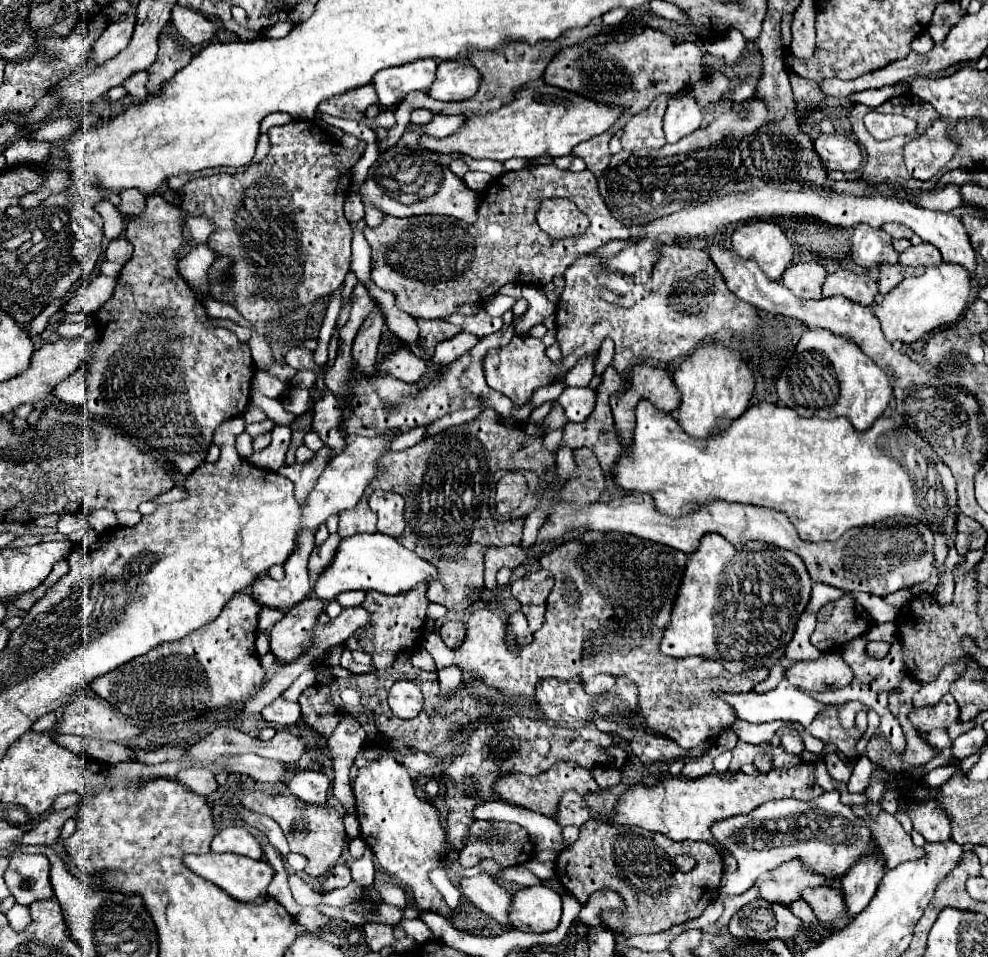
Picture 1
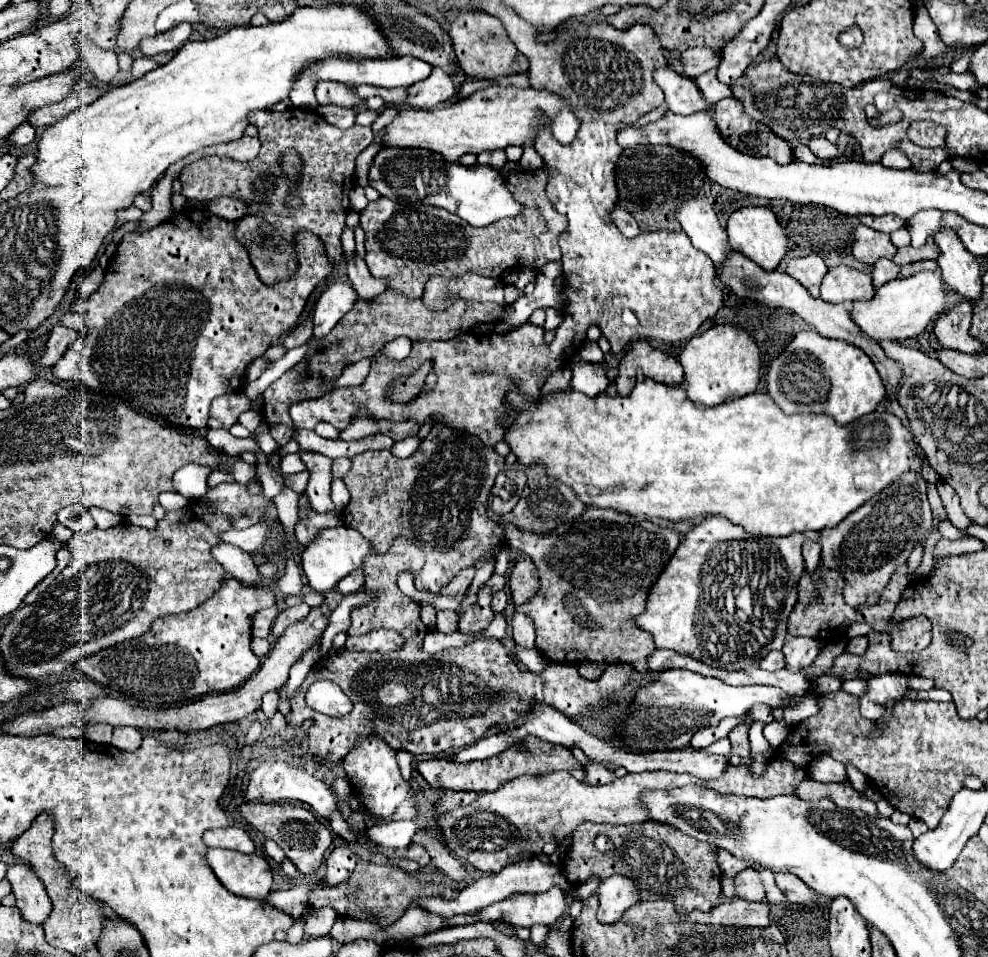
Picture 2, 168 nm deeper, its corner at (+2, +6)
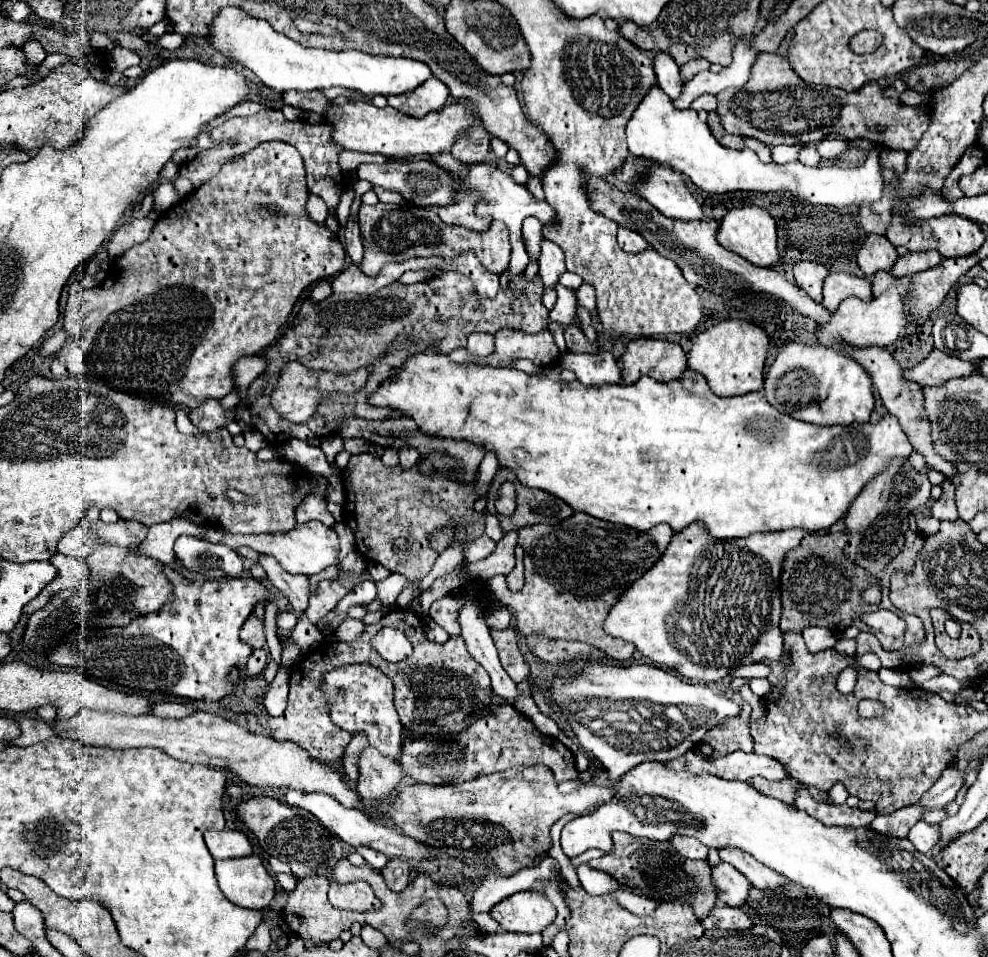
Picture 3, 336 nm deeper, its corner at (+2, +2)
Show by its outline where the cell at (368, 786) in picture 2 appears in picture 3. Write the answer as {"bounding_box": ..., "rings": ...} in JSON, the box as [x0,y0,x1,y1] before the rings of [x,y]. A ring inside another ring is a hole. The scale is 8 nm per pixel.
{"bounding_box":[322,664,402,760],"rings":[[[350,664],[328,672],[322,688],[328,696],[330,718],[336,726],[350,734],[364,732],[368,736],[368,746],[390,760],[400,760],[402,724],[392,702],[392,680],[388,676],[370,664]]]}

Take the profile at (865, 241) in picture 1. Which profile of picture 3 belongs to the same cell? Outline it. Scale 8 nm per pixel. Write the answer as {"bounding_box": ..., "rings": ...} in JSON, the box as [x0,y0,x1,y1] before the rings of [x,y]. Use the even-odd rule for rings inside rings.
{"bounding_box":[858,234,898,276],"rings":[[[868,234],[858,250],[858,266],[868,276],[876,274],[878,270],[890,272],[896,258],[898,258],[896,248],[888,242],[886,236],[878,234]]]}

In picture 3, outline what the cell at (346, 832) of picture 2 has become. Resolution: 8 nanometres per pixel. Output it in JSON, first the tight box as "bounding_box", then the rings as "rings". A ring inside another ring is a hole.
{"bounding_box":[356,846,386,870],"rings":[[[356,846],[356,852],[376,870],[382,870],[386,866],[386,854],[380,854],[378,850],[370,850],[368,846]]]}

